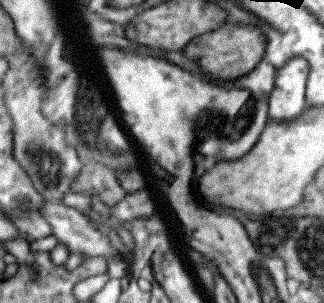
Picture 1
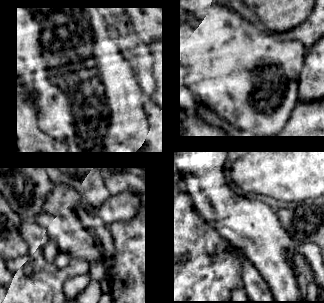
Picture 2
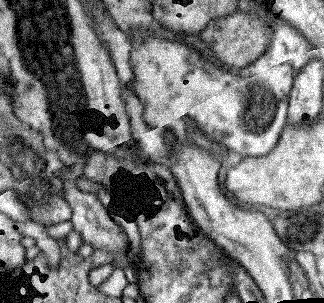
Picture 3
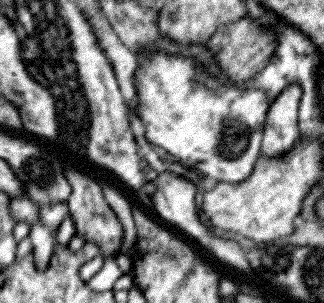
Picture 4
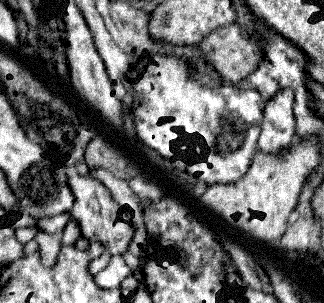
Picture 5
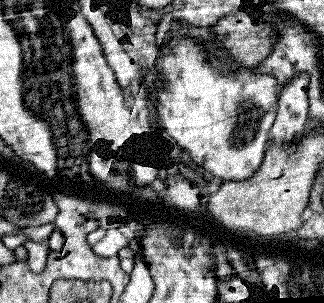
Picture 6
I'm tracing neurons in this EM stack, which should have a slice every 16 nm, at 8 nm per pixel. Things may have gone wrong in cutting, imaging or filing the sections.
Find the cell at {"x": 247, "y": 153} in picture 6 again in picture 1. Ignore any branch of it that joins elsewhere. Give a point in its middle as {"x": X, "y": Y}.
{"x": 189, "y": 126}

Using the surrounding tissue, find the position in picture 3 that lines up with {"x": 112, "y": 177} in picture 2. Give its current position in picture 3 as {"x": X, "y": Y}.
{"x": 136, "y": 166}

